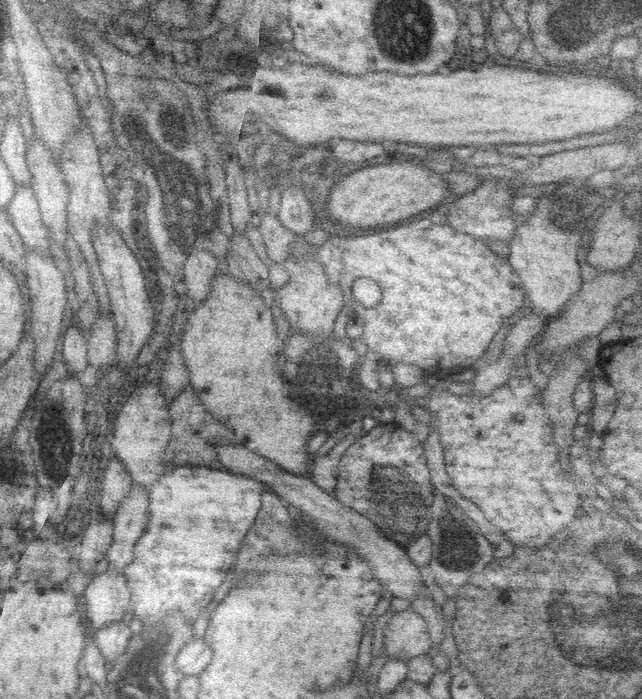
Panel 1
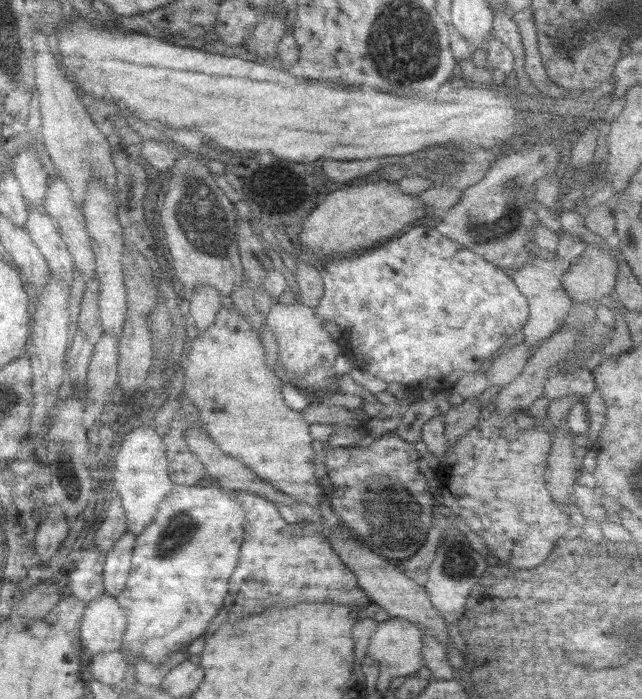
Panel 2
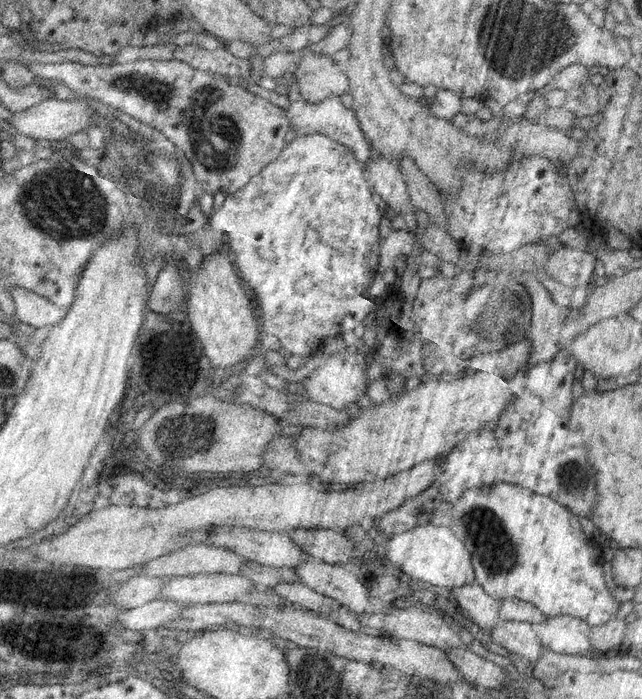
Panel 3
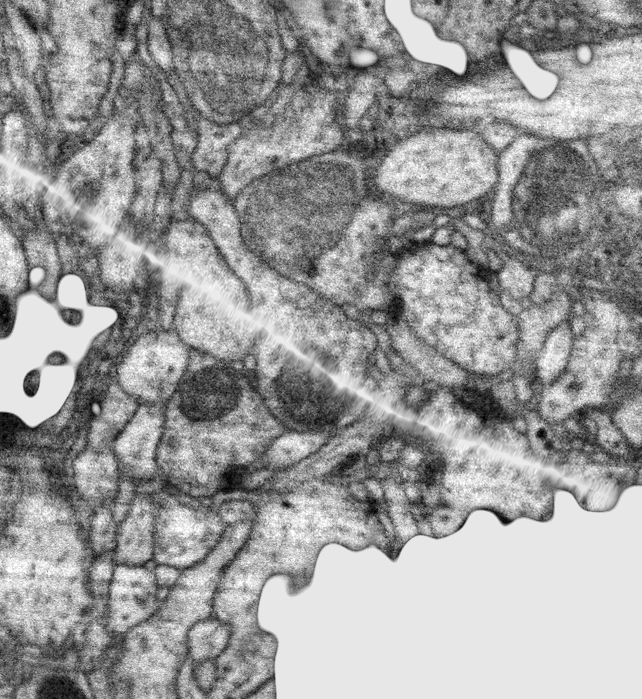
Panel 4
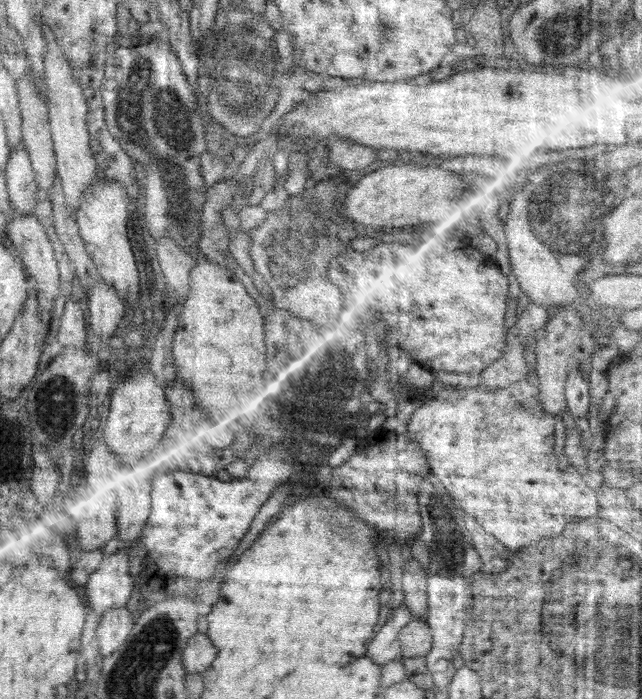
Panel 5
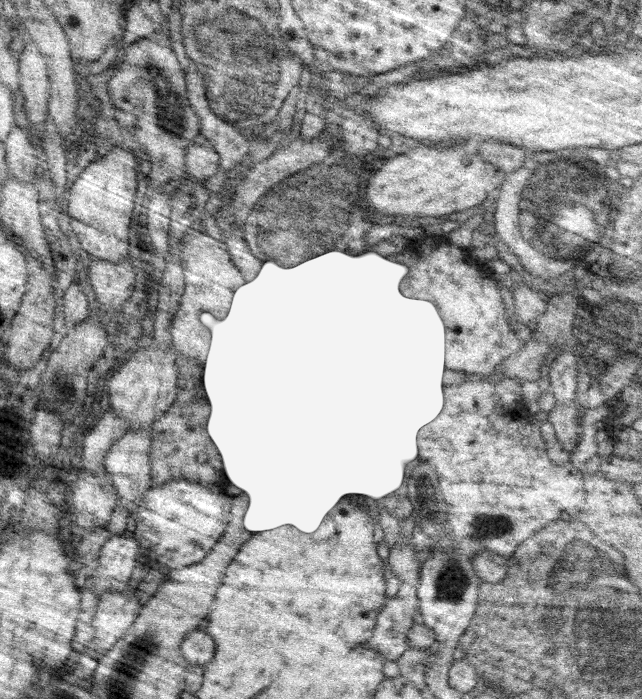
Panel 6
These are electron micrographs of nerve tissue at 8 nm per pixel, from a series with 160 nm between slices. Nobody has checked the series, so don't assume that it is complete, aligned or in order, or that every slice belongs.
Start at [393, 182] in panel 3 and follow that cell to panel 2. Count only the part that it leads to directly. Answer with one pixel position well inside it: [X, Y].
[503, 368]

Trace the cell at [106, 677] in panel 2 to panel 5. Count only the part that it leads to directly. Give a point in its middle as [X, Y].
[113, 628]

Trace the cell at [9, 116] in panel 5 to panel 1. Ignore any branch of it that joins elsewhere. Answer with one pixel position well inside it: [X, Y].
[11, 147]

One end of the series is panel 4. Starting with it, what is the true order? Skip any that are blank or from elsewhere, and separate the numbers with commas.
4, 6, 5, 1, 2, 3

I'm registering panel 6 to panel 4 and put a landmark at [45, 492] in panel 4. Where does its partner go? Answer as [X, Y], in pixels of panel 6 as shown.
[39, 489]

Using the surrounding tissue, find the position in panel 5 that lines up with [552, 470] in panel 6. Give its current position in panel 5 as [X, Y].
[556, 467]

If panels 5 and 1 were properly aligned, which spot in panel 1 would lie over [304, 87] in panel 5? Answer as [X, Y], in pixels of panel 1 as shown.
[313, 73]

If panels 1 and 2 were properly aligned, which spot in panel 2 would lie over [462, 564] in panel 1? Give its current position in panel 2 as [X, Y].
[457, 575]

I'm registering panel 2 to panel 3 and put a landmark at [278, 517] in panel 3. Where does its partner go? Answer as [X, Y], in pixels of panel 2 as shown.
[151, 336]

